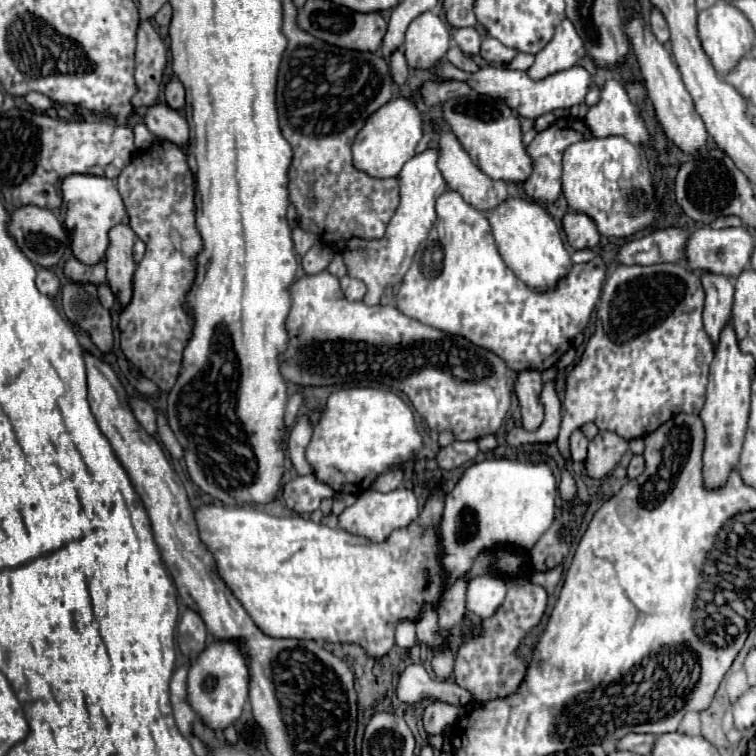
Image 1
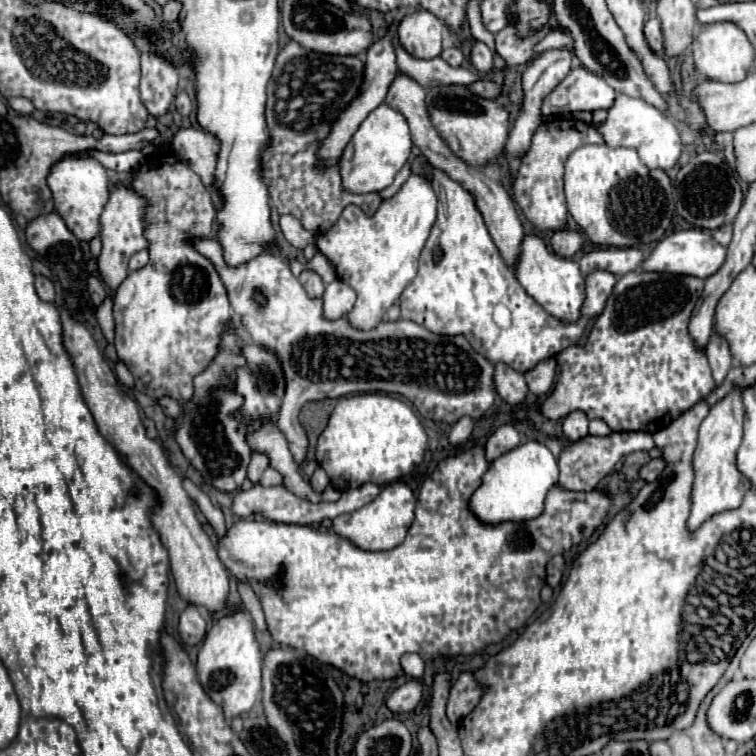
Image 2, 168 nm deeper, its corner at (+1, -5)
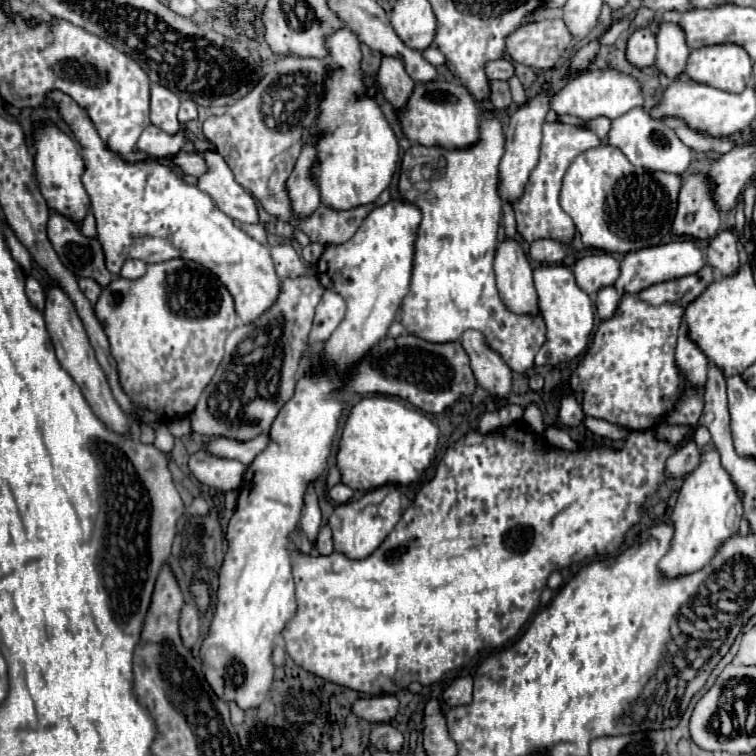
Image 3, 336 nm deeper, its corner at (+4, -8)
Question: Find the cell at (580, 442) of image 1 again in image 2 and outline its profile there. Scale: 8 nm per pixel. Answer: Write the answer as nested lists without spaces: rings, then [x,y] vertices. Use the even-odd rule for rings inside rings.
[[[572,412],[564,418],[564,436],[568,438],[568,442],[578,442],[580,438],[588,436],[588,418],[584,416],[584,412]]]

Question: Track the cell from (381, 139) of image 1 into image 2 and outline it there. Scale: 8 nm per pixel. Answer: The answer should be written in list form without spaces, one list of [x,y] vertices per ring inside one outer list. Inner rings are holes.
[[[388,104],[378,106],[360,124],[358,132],[352,136],[352,140],[348,142],[348,146],[340,156],[340,174],[344,188],[354,194],[380,192],[388,188],[394,176],[398,174],[398,170],[408,160],[410,150],[412,150],[412,136],[406,118]]]

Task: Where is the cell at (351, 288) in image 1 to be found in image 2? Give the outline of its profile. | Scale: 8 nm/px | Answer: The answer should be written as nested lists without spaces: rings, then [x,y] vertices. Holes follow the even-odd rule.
[[[334,280],[324,290],[324,316],[336,320],[354,308],[356,292],[342,280]]]

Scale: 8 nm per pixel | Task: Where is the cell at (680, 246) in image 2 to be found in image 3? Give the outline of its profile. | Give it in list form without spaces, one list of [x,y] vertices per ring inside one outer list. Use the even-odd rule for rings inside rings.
[[[671,241],[667,245],[657,245],[657,247],[647,247],[647,249],[639,249],[635,253],[627,253],[621,259],[621,275],[617,277],[617,281],[613,283],[613,287],[617,289],[619,295],[625,293],[639,293],[655,283],[663,283],[663,281],[671,281],[677,277],[685,277],[685,275],[693,275],[697,273],[701,267],[705,265],[705,259],[701,255],[701,251],[697,249],[697,245],[693,241]]]

